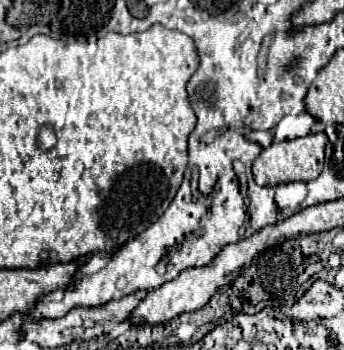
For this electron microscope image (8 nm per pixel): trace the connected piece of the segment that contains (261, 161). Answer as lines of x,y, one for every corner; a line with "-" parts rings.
310,133
306,137
298,137
292,141
280,141
280,143
272,143
270,147
262,149
262,153
256,157
254,165
252,165
252,173
254,173
254,181
258,185
282,185
282,183
290,183
290,181
312,181
320,175
322,165
324,165
324,147
326,147
326,133

